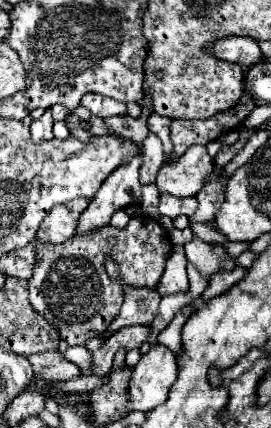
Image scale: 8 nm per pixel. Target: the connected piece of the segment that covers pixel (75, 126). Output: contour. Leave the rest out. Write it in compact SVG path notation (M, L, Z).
M68 116L66 118L66 124L68 124L68 130L70 130L70 134L72 136L76 136L78 140L84 140L84 142L88 142L92 136L88 134L88 124L86 122L82 122L82 120L78 120L76 116Z

